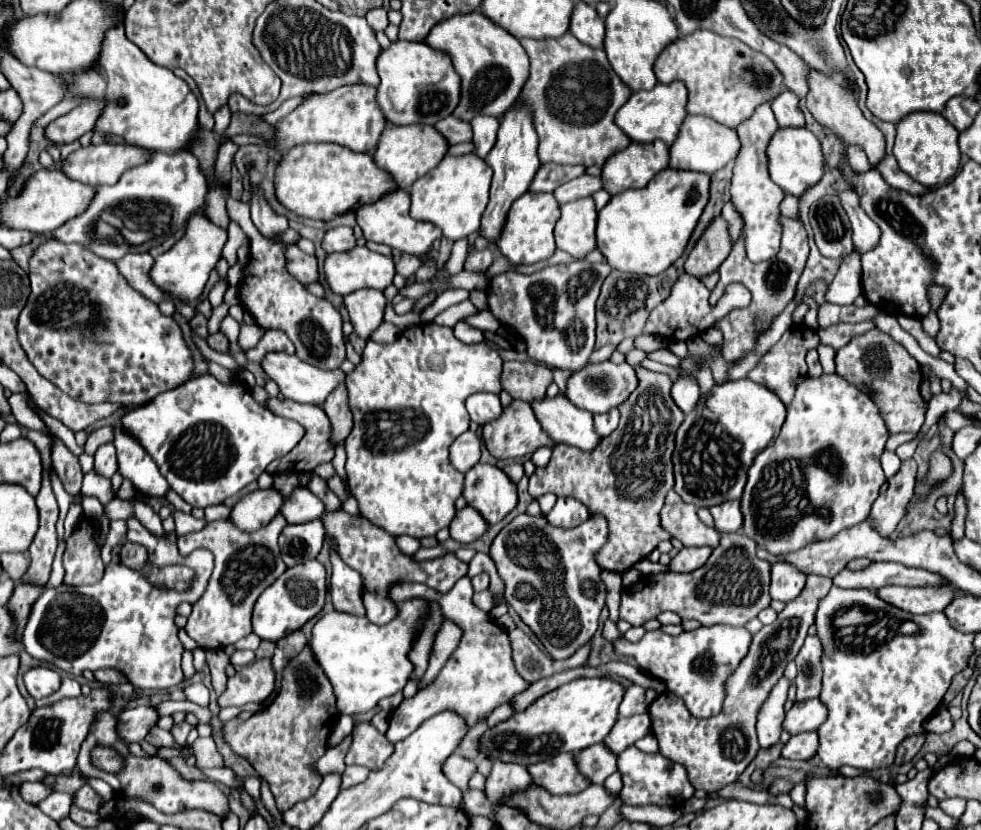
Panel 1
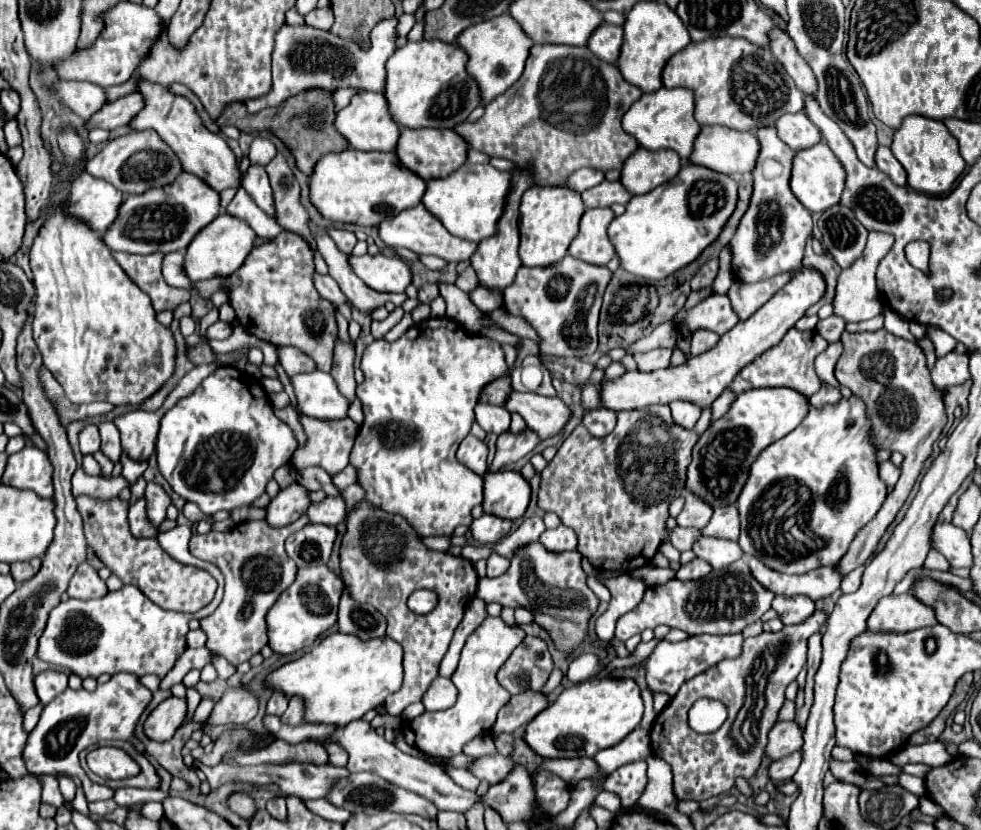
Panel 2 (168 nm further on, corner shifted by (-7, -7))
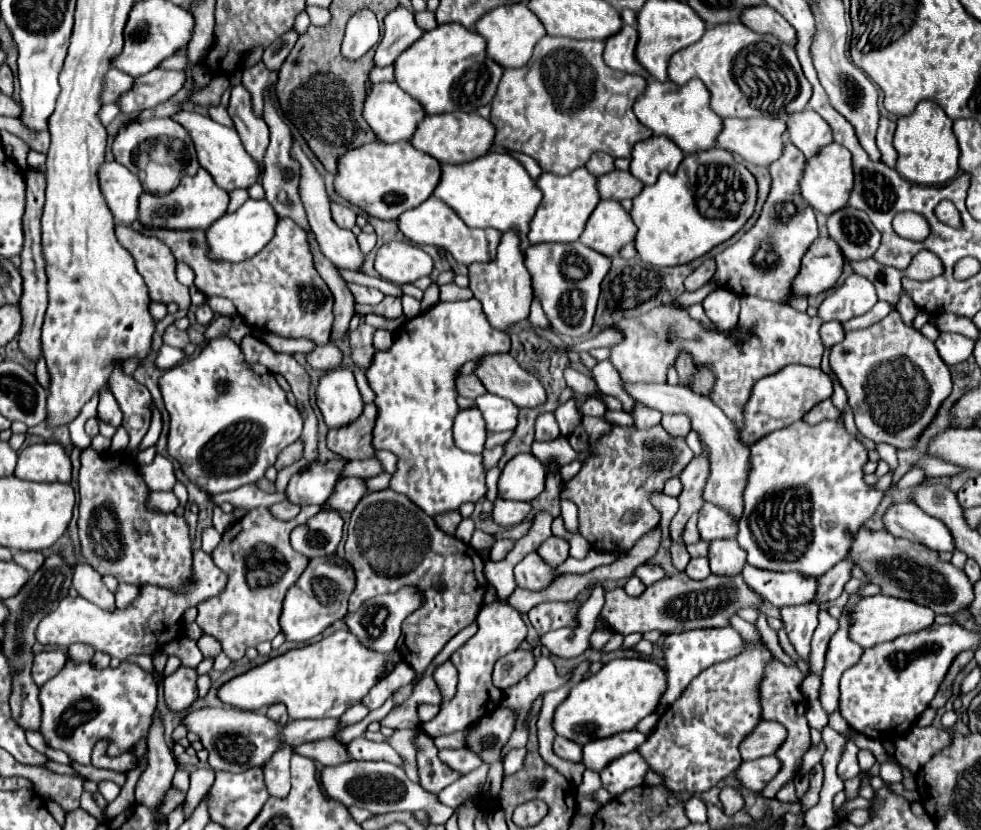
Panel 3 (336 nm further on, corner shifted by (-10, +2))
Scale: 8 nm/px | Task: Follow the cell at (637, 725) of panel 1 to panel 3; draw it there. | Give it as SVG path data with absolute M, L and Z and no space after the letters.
M629 730L623 734L615 734L615 736L607 736L603 740L593 740L591 744L583 746L583 764L591 770L601 772L611 760L633 752L637 746L643 744L647 736L643 736L637 730Z

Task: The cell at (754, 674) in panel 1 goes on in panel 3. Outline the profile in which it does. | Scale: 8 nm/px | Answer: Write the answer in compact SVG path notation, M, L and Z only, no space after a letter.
M737 614L731 616L729 624L745 638L745 652L703 670L695 680L691 680L683 696L661 716L655 732L651 732L637 748L649 768L663 778L663 784L669 790L707 792L719 780L727 778L741 764L741 740L761 722L757 686L763 668L773 654L767 646L759 644L759 634L753 624L745 622Z

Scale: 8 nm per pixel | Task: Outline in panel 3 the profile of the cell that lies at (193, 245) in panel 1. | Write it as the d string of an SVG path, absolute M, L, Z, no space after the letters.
M247 200L237 212L221 216L211 228L207 228L207 242L211 250L213 260L227 260L227 262L241 262L247 258L253 258L257 252L261 252L267 242L275 236L275 226L279 218L273 210L273 206L267 200Z

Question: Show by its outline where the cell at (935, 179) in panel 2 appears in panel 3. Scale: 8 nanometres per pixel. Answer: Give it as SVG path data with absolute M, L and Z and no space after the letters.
M923 100L911 116L901 116L893 136L893 146L897 150L895 170L905 180L923 186L937 186L953 180L959 174L959 148L951 124L953 122L947 118L943 108L939 108L933 100Z

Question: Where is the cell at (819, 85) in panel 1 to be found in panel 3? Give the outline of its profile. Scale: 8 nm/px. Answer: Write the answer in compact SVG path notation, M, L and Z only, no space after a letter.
M757 4L755 8L743 10L743 16L739 16L739 20L753 32L771 34L783 44L795 44L795 30L791 28L791 24L767 4Z

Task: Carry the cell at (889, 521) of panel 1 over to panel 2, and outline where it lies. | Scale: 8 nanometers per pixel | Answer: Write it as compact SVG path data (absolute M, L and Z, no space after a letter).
M886 329L874 333L842 333L844 353L836 365L836 379L840 385L850 387L868 407L868 417L872 421L872 441L878 449L900 451L904 455L902 475L894 487L894 491L886 497L880 513L860 529L856 539L852 541L848 553L840 561L840 571L846 575L848 571L864 565L876 551L882 535L888 525L896 519L904 501L908 499L920 471L922 463L930 457L934 441L940 437L946 425L946 413L942 403L942 393L932 387L930 371L926 367L924 351L910 341L894 337Z

